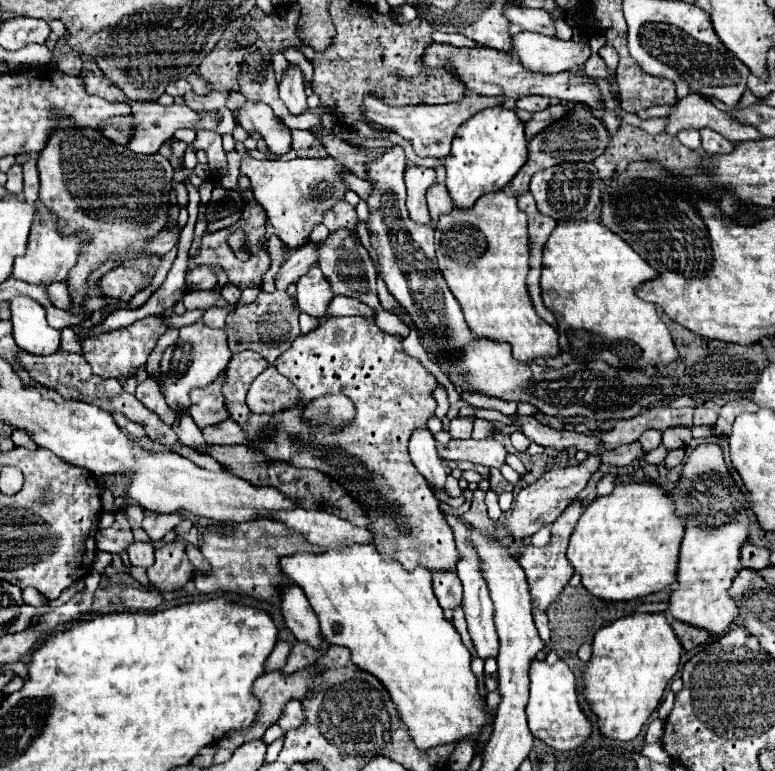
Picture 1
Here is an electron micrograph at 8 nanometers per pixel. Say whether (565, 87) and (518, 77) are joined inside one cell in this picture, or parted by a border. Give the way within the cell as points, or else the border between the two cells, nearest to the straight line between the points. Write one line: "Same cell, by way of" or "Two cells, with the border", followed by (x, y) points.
Same cell, by way of (528, 75)

